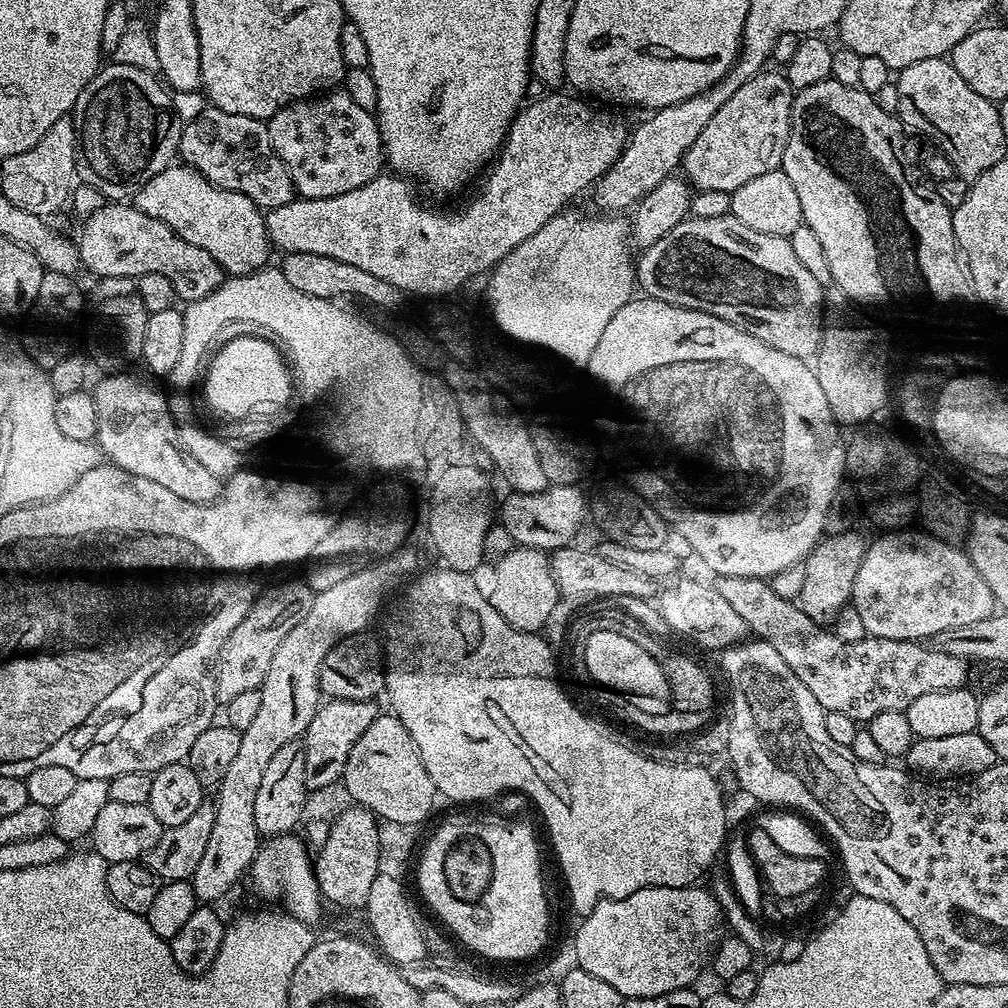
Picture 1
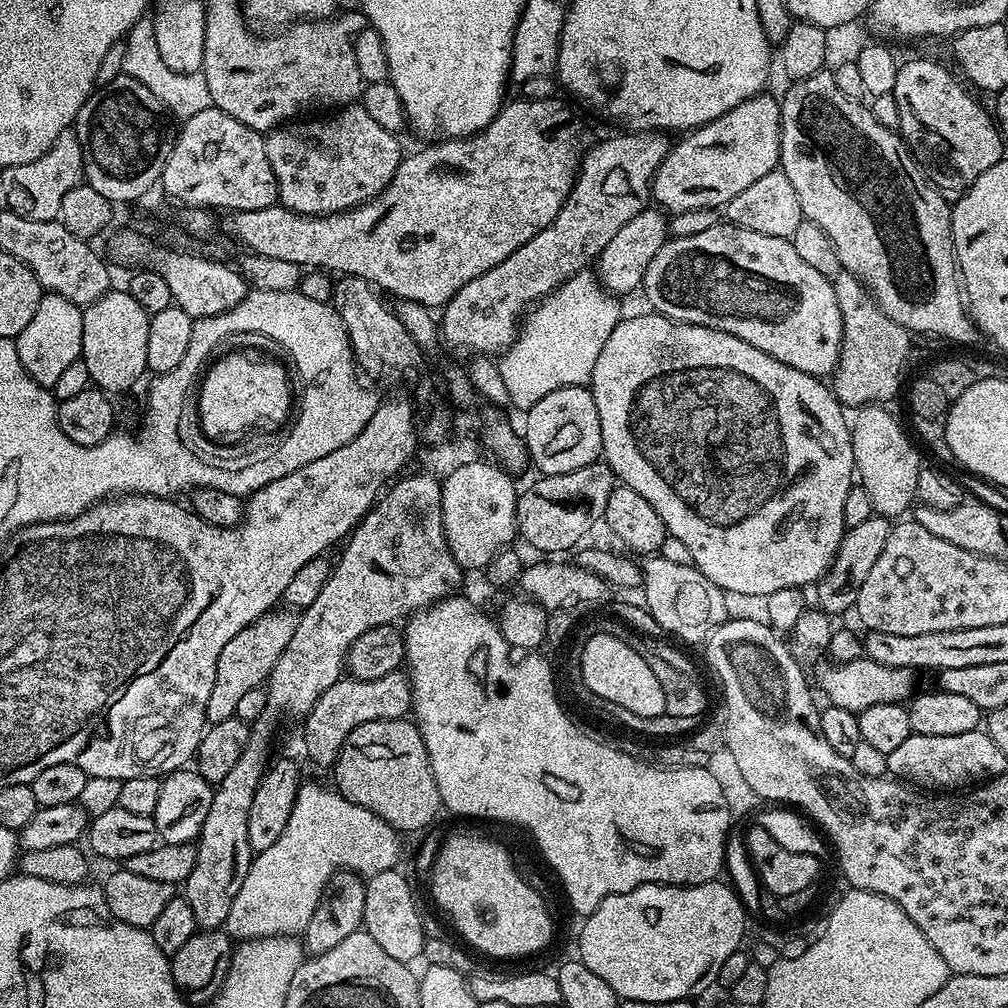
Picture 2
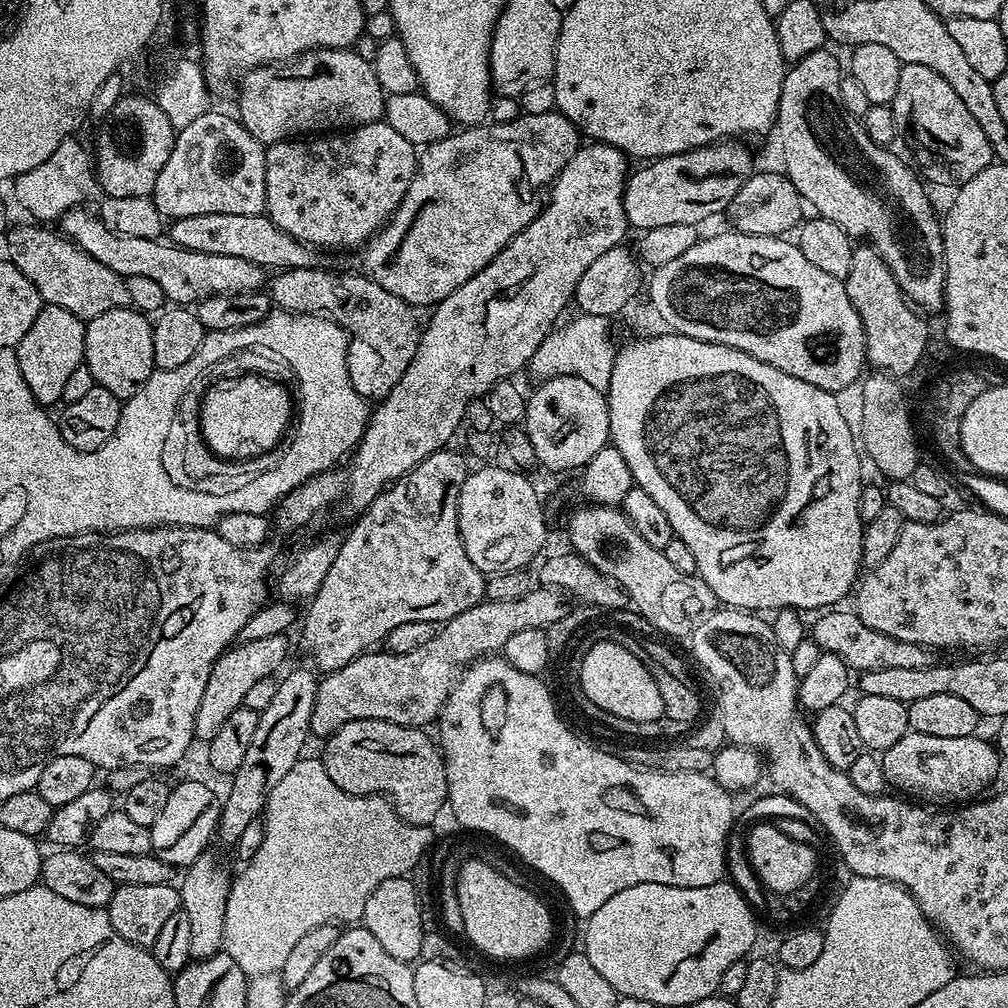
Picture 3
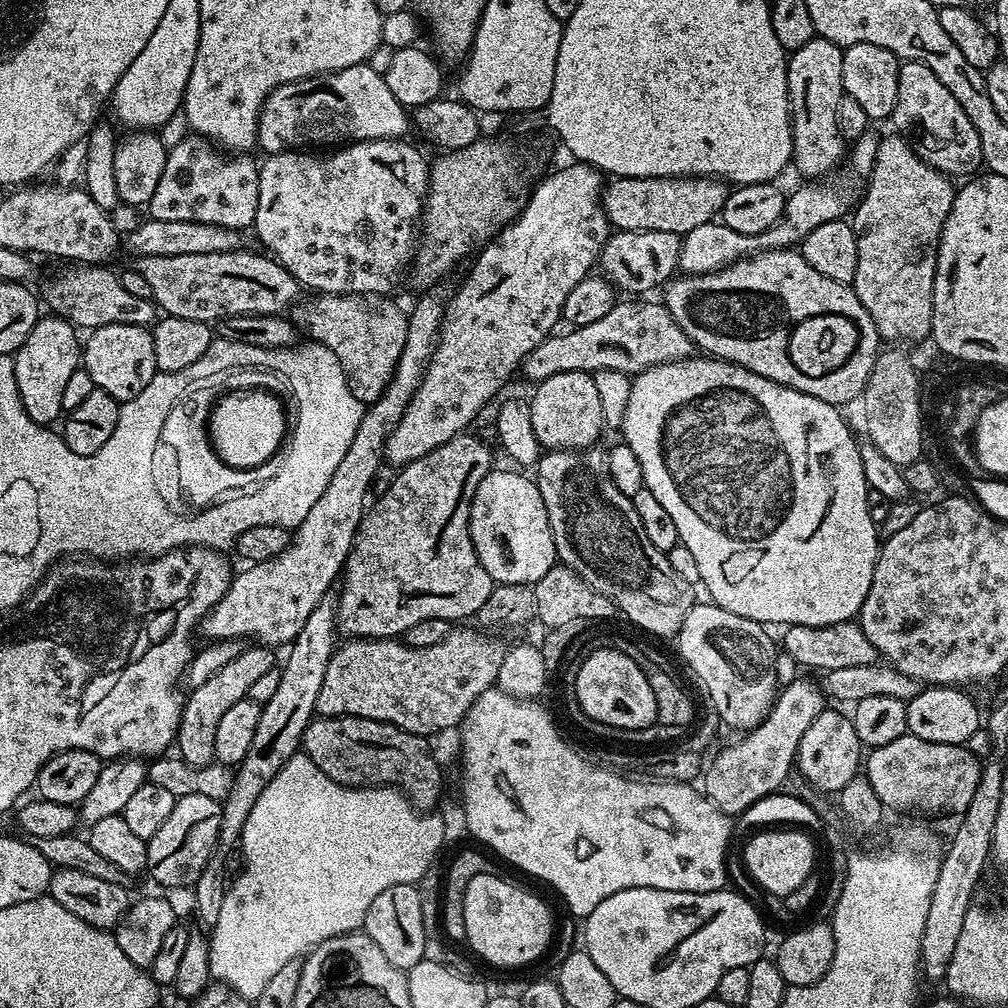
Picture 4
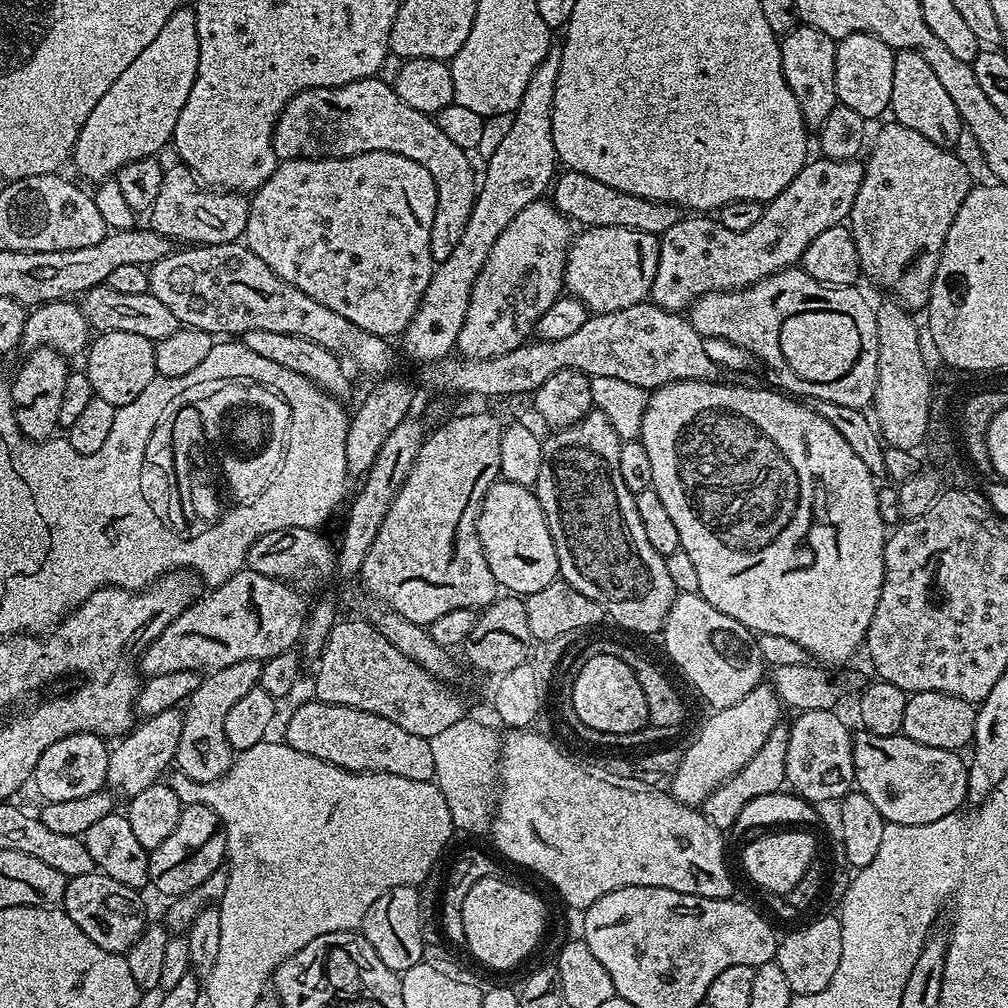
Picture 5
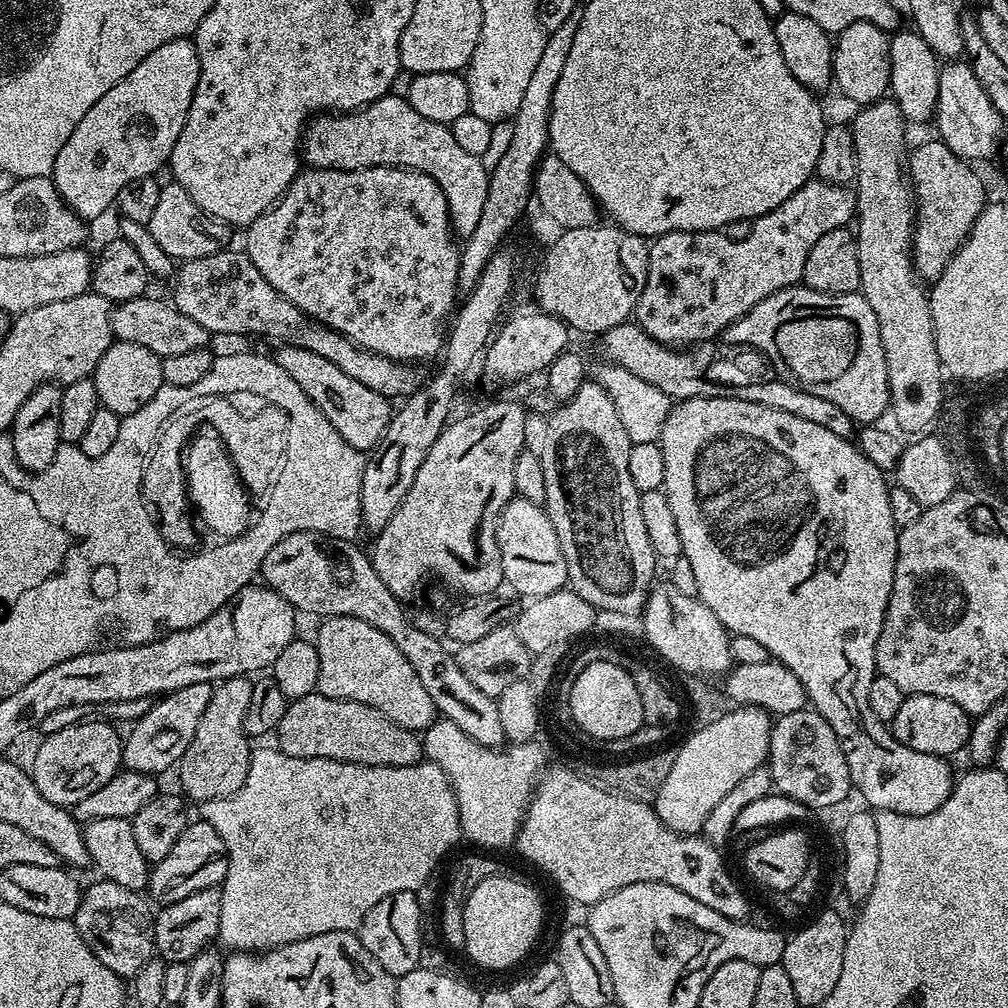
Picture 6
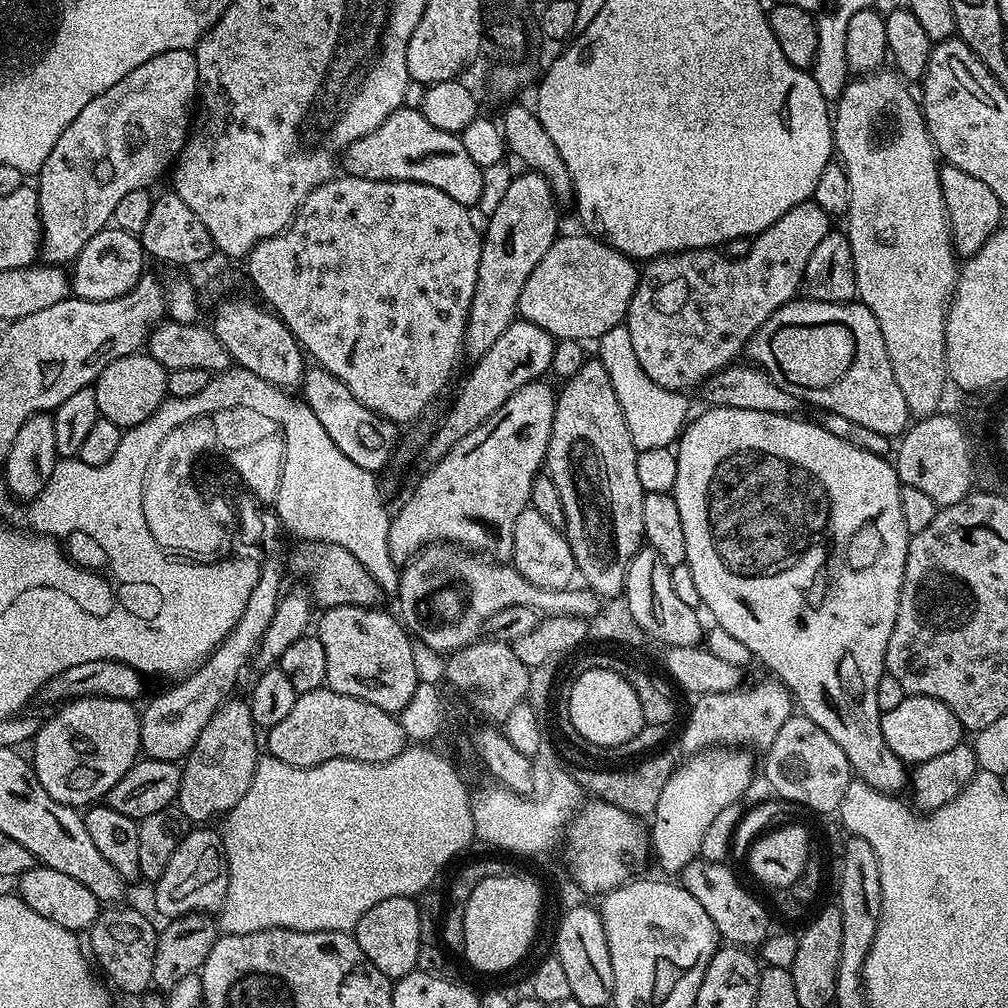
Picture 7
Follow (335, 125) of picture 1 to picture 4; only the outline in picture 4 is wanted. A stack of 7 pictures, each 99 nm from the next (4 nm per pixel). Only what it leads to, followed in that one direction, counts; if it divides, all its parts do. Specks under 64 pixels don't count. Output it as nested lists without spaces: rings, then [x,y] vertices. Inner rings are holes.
[[[407,139],[399,140],[358,140],[350,144],[328,150],[325,156],[315,156],[312,150],[293,150],[274,152],[267,157],[265,164],[259,165],[260,181],[258,182],[258,210],[254,233],[265,244],[267,251],[274,259],[293,276],[297,284],[305,289],[313,288],[313,293],[328,295],[375,294],[384,298],[400,284],[400,275],[405,275],[414,256],[414,245],[418,240],[418,221],[424,210],[424,198],[428,194],[429,161]]]

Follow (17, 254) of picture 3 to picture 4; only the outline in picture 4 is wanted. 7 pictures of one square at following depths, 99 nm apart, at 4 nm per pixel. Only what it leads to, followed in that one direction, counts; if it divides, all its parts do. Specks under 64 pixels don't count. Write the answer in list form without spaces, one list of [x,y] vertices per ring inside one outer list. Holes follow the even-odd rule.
[[[72,266],[69,272],[56,276],[48,284],[44,296],[53,313],[63,316],[77,329],[91,330],[111,324],[129,324],[148,328],[158,319],[158,308],[152,300],[137,298],[122,286],[119,275],[108,266]]]

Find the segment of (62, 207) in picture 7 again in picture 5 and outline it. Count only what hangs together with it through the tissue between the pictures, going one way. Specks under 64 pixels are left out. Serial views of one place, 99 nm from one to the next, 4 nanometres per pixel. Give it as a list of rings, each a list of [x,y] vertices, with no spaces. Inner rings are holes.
[[[180,8],[90,110],[70,157],[77,170],[91,182],[103,182],[134,160],[155,157],[155,152],[172,139],[178,114],[194,86],[199,57],[195,11]]]

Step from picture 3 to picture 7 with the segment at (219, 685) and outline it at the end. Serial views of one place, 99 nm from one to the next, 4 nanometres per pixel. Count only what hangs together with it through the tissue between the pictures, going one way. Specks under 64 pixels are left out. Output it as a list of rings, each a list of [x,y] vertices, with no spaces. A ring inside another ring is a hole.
[[[229,698],[220,705],[219,710],[210,718],[206,730],[202,730],[202,734],[198,734],[198,742],[194,742],[194,746],[182,761],[178,806],[189,822],[212,822],[208,820],[214,819],[215,816],[223,817],[232,807],[242,801],[243,795],[246,794],[246,790],[249,790],[251,780],[256,773],[258,729],[247,699],[236,699]]]

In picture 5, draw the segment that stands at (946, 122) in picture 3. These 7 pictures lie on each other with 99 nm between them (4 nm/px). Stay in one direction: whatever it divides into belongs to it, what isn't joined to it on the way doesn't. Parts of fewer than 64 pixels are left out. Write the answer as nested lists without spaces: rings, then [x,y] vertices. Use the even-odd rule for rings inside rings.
[[[914,50],[897,51],[894,58],[894,90],[892,91],[892,107],[890,109],[895,123],[910,126],[910,130],[918,130],[922,138],[930,138],[943,148],[952,148],[965,135],[964,121],[958,114],[958,106],[954,106],[950,94],[946,94],[946,86],[934,75],[934,70],[926,63],[926,58]]]

